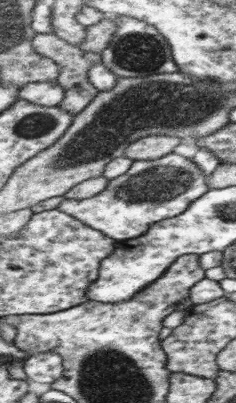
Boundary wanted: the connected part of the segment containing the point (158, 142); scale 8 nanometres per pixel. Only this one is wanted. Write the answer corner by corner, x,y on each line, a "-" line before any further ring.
151,135
140,138
127,146
124,155
136,160
155,161
173,153
180,138
167,135

